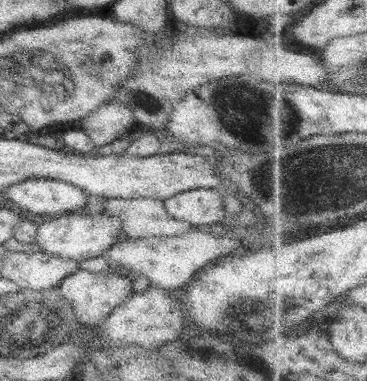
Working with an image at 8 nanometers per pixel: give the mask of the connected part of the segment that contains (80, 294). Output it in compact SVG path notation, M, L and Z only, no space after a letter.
M78 268L74 273L67 275L57 285L57 288L62 297L72 304L78 323L94 328L103 323L108 314L130 296L132 292L131 281L131 275L121 276L113 269L104 272L88 272L87 270Z

